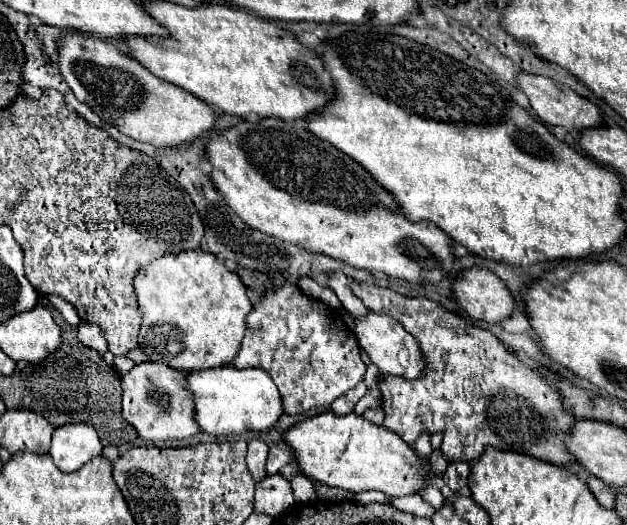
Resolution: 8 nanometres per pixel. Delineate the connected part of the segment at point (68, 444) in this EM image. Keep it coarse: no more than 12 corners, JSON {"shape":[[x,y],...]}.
{"shape":[[65,424],[53,436],[51,458],[75,472],[101,454],[89,424]]}

